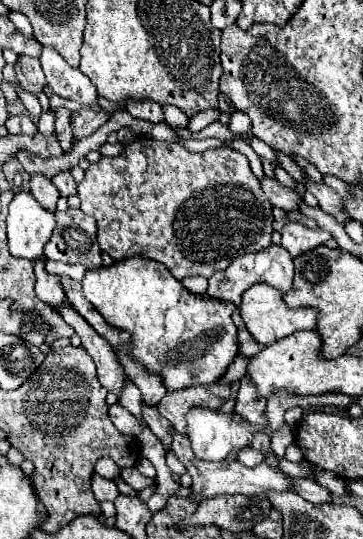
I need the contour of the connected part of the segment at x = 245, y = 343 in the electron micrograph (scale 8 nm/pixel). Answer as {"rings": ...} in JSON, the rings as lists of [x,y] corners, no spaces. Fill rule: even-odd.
{"rings":[[[241,325],[237,329],[237,337],[239,337],[239,355],[241,357],[253,357],[255,353],[259,353],[259,349],[263,349],[263,345],[255,343],[255,339],[249,335],[245,325]]]}

